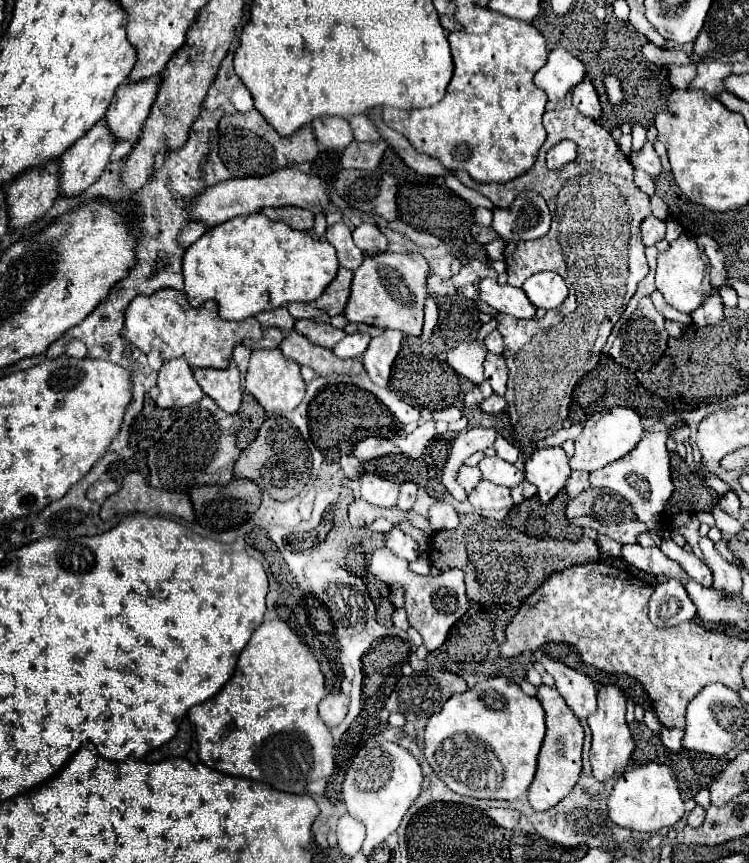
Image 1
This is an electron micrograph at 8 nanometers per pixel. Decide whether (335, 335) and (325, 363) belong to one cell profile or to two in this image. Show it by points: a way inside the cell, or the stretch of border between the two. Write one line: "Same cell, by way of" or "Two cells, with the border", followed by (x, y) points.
Two cells, with the border (293, 330), (300, 333), (300, 335), (303, 335), (306, 339), (309, 339), (313, 344), (319, 345), (320, 347), (324, 347), (324, 349), (332, 350)

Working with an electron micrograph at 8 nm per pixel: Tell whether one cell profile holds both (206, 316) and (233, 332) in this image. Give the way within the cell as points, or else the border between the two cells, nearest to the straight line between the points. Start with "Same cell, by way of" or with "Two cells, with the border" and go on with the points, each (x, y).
Same cell, by way of (218, 323)

